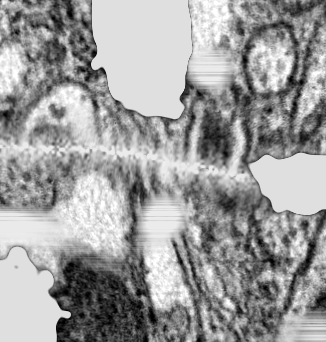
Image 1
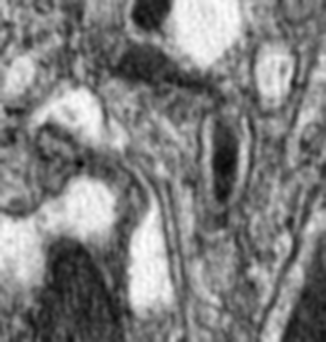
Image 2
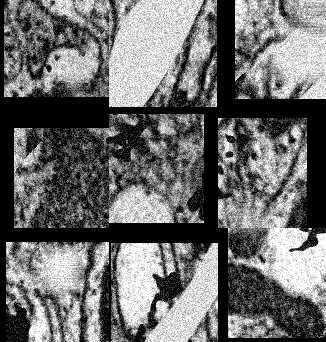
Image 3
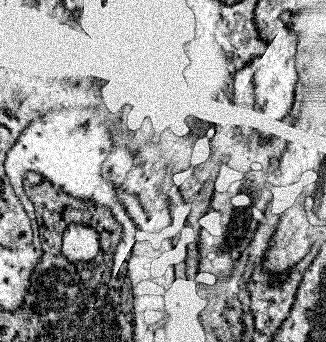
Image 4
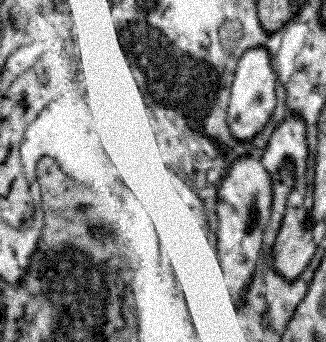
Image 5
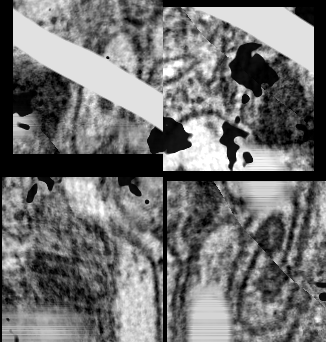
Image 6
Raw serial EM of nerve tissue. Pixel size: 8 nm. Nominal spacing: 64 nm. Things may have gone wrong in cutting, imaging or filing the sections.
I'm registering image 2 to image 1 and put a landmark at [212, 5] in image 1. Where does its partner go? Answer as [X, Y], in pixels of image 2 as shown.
[224, 9]

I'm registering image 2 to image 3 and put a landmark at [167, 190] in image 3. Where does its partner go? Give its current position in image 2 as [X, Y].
[95, 82]

